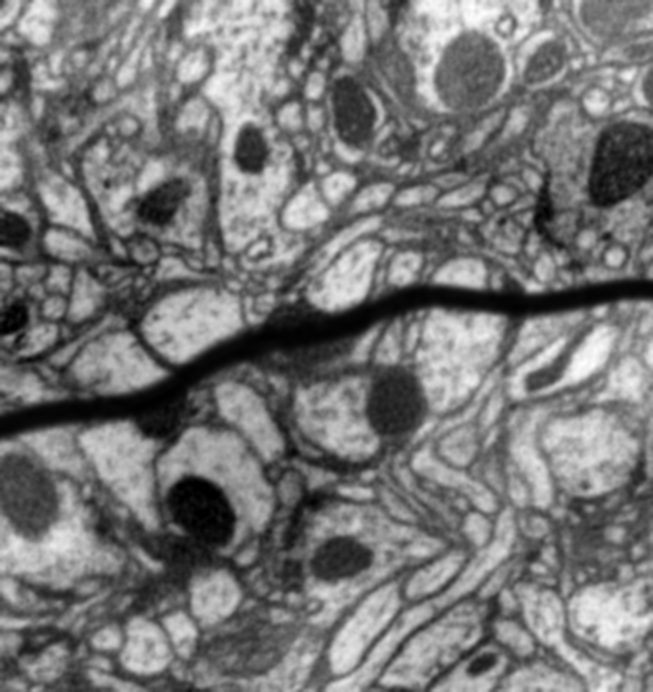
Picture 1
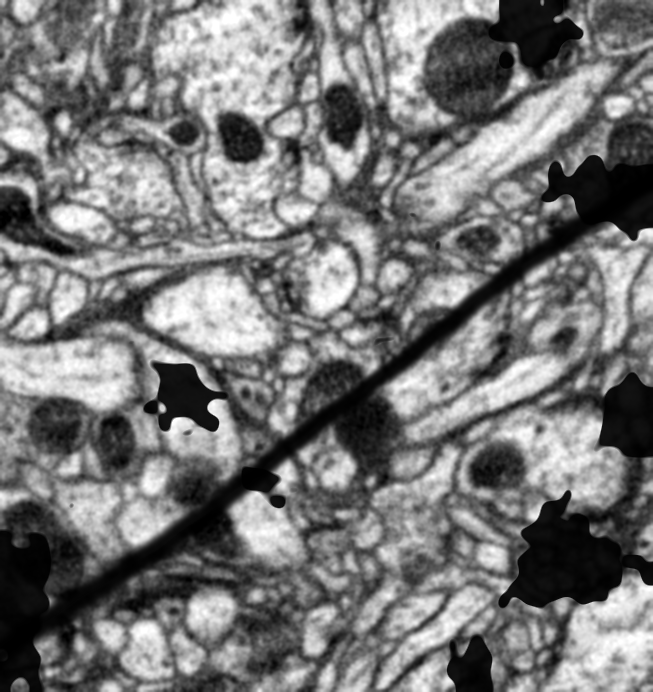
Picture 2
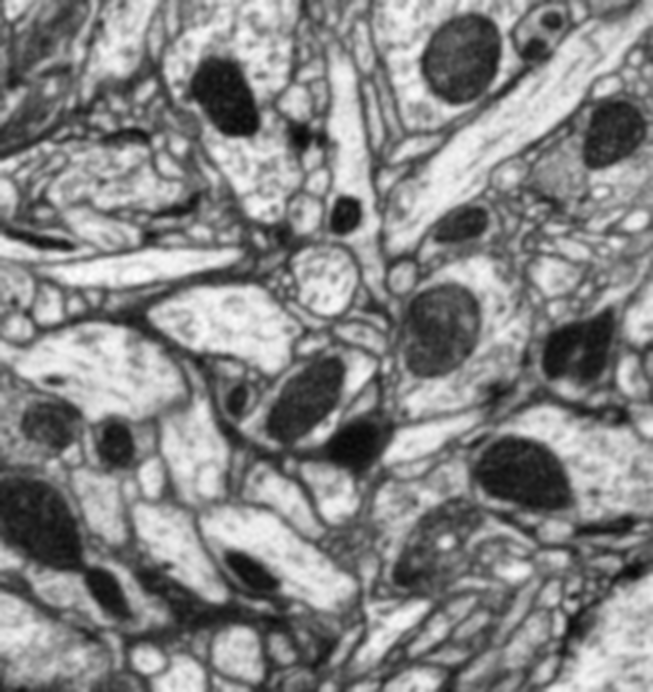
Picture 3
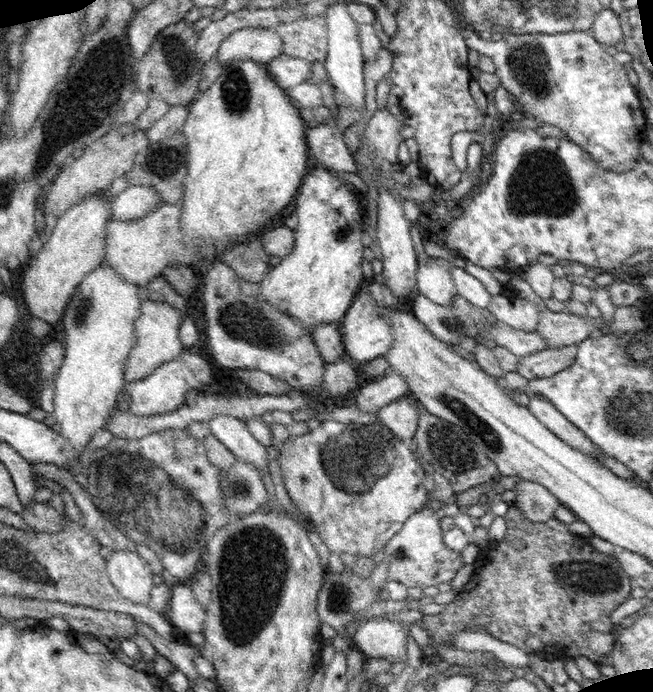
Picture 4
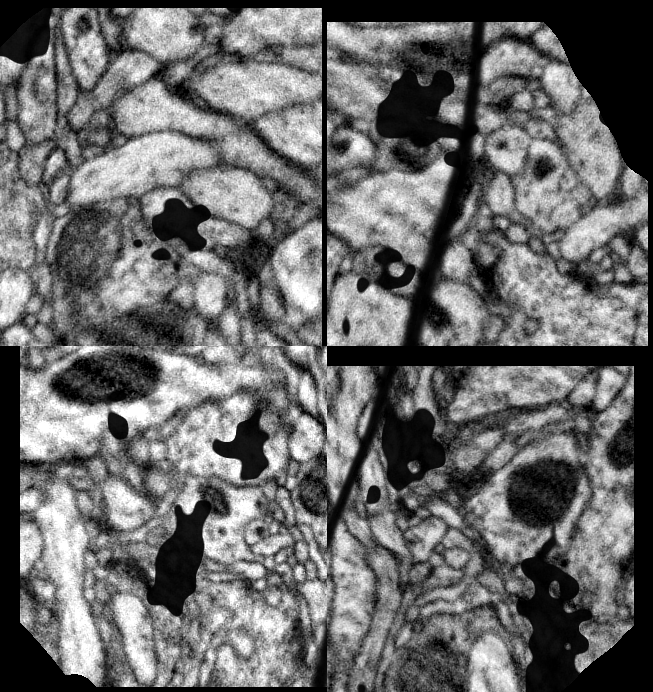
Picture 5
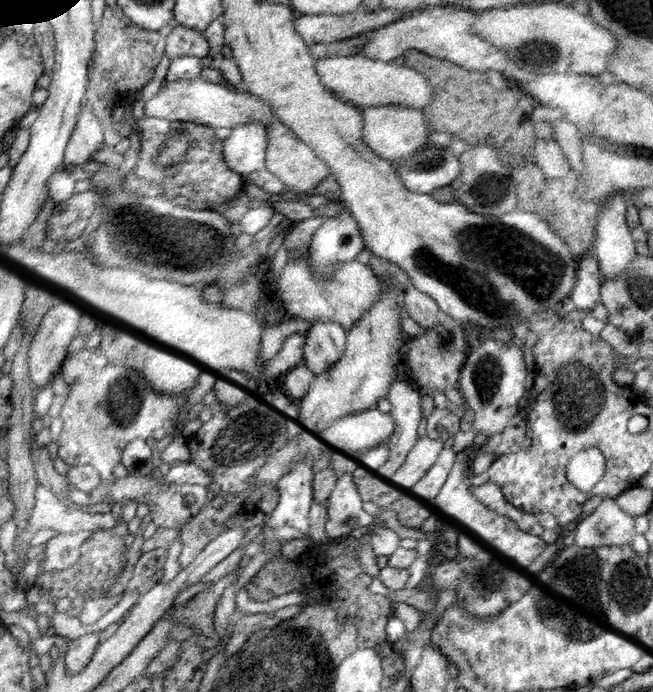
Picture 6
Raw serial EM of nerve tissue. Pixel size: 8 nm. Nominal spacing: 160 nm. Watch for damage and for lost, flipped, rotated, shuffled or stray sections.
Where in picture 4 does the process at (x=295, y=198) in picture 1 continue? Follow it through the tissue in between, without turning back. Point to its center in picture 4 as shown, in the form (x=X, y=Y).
(x=435, y=281)

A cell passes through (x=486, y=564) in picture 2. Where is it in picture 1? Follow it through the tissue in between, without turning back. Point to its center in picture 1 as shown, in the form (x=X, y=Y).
(x=477, y=528)

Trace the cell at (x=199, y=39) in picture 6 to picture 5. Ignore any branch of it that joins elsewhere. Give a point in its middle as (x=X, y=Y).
(x=32, y=158)

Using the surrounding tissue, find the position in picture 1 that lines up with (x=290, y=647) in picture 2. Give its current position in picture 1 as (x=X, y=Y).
(x=289, y=640)

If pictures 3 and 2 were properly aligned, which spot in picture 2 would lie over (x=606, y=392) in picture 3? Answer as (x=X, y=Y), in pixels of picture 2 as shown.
(x=589, y=376)

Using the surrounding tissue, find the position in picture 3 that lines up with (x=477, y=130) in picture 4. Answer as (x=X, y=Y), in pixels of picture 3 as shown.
(x=150, y=144)

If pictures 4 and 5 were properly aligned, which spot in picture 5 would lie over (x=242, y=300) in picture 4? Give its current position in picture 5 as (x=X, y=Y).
(x=335, y=272)

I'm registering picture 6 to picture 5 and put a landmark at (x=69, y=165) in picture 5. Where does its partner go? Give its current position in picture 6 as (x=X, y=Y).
(x=196, y=82)

